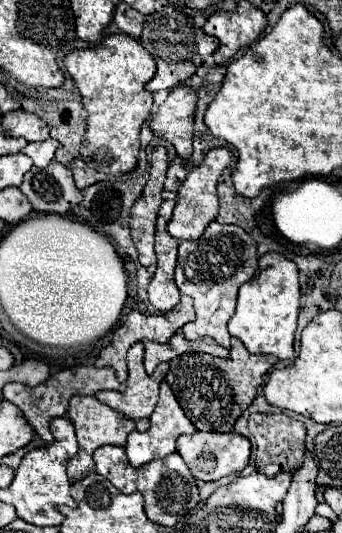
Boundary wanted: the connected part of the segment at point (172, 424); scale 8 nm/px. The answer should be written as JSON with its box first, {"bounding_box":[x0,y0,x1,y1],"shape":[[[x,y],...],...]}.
{"bounding_box":[125,380,195,468],"shape":[[[163,380],[161,382],[161,392],[159,392],[159,402],[155,406],[155,412],[151,414],[151,428],[147,432],[131,432],[129,438],[127,438],[127,444],[125,444],[125,452],[127,452],[127,460],[133,468],[139,468],[147,462],[151,462],[153,458],[165,458],[169,454],[175,452],[175,440],[181,436],[181,434],[193,434],[195,428],[193,424],[189,422],[189,418],[185,416],[185,412],[181,410],[177,398],[173,396],[169,384]]]}

